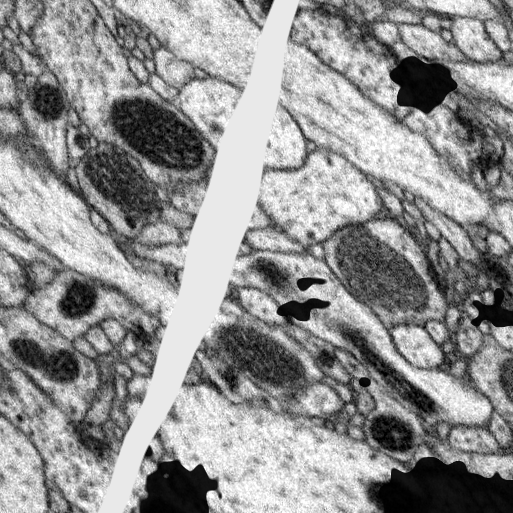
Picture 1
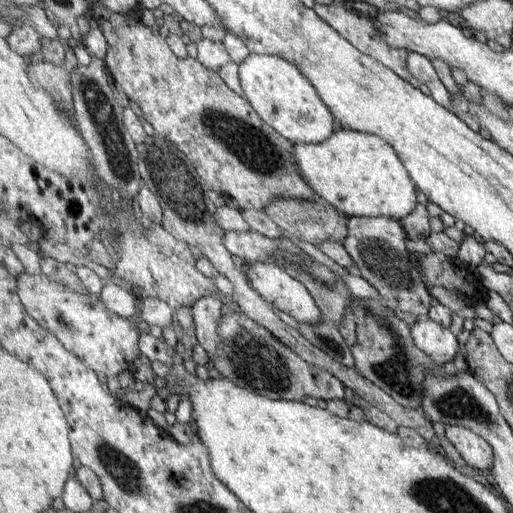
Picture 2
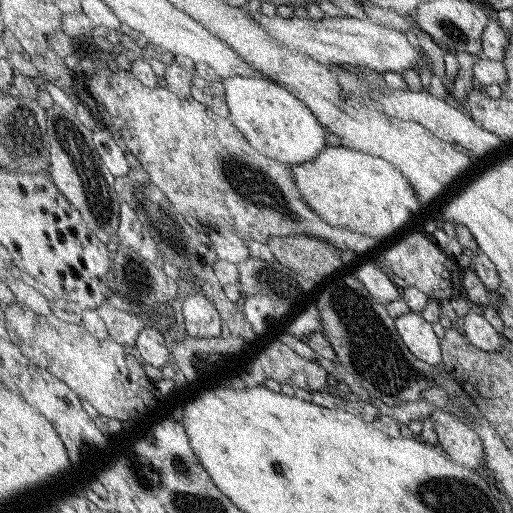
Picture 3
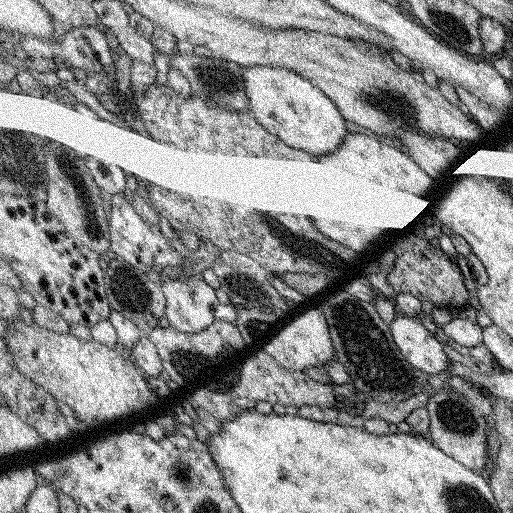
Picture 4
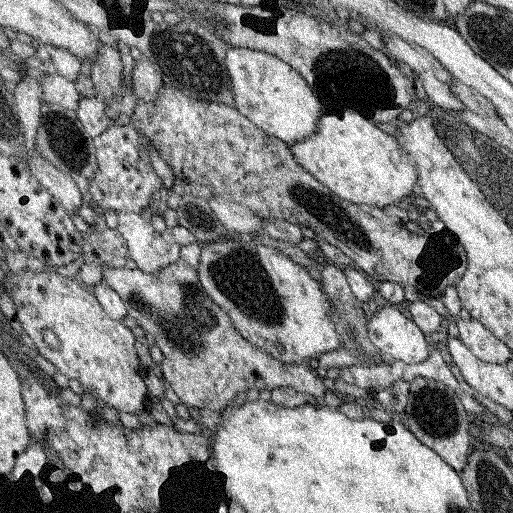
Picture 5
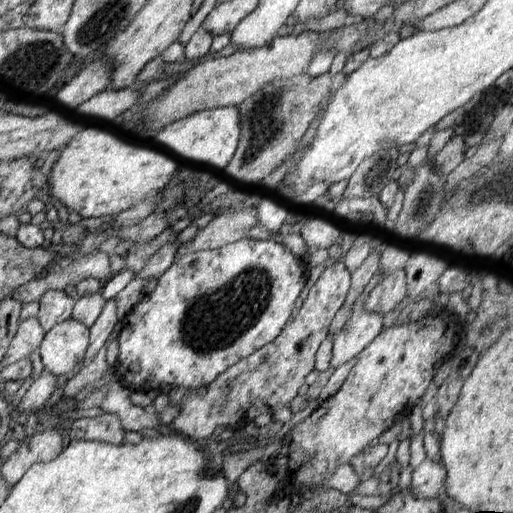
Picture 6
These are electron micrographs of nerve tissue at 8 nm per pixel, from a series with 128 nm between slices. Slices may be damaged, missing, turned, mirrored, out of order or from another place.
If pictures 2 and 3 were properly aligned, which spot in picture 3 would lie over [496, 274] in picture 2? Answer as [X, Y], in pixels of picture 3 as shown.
[463, 255]

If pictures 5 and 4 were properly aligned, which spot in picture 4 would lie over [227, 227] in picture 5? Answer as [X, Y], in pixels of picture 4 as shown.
[262, 289]

